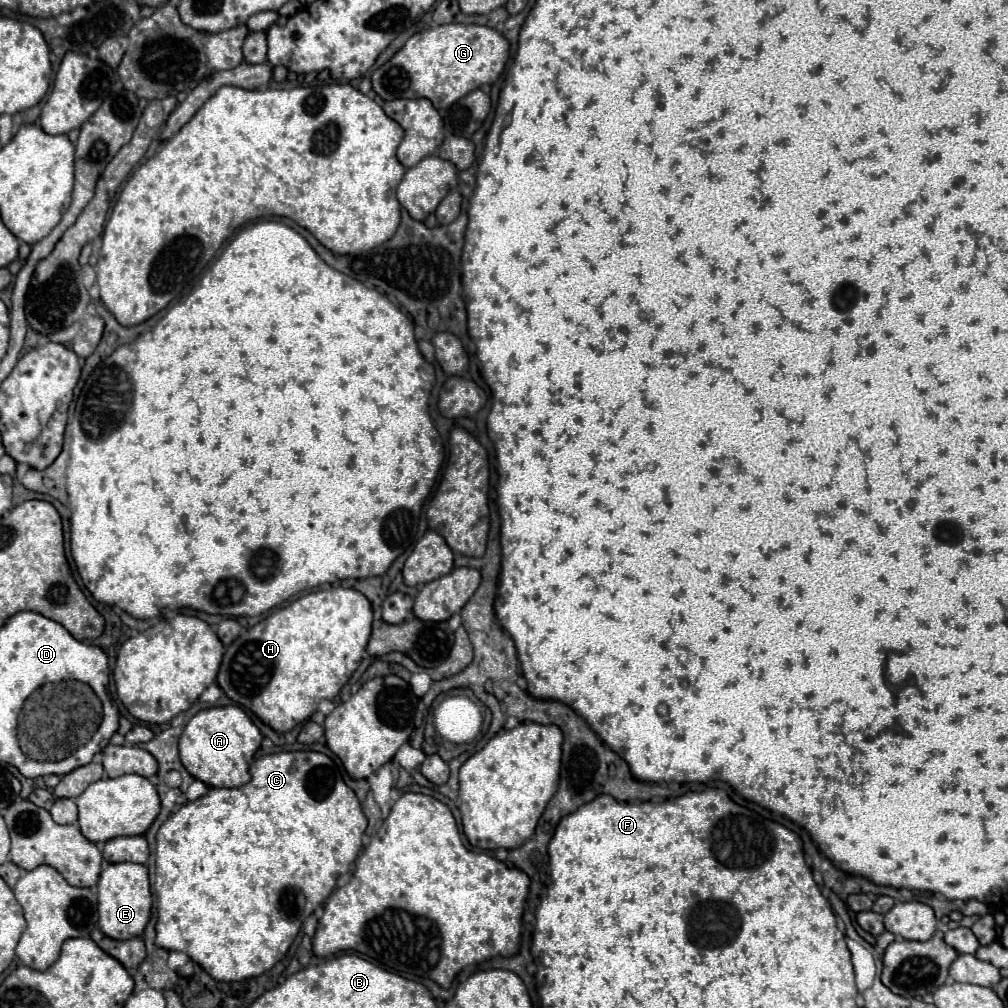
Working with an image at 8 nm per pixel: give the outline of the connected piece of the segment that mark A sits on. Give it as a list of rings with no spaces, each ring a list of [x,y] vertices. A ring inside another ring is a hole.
[[[214,706],[200,710],[184,726],[180,736],[180,760],[184,768],[198,780],[216,788],[238,788],[248,784],[248,766],[262,742],[262,732],[252,718],[238,706]]]

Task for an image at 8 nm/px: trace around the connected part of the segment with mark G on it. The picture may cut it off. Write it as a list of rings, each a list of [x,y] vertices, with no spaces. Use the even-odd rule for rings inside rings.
[[[442,24],[422,30],[380,68],[372,72],[372,88],[382,100],[428,98],[438,110],[452,106],[468,92],[492,84],[509,59],[510,44],[494,28],[478,24]]]

